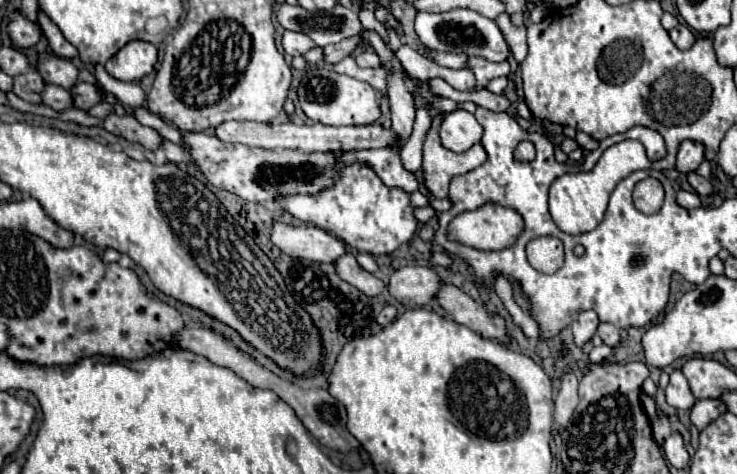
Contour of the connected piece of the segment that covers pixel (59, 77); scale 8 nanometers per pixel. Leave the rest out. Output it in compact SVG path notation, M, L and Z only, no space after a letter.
M41 55L37 69L43 75L45 83L53 83L65 89L71 89L77 83L77 75L79 75L77 67L71 61L57 59L55 55Z

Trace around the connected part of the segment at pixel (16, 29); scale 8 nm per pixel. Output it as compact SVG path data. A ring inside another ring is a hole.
M13 13L13 15L11 15L11 23L9 23L7 31L9 31L11 41L13 41L15 47L19 47L19 49L27 49L27 47L37 45L39 37L41 37L39 27L37 27L35 23L27 21L23 13Z

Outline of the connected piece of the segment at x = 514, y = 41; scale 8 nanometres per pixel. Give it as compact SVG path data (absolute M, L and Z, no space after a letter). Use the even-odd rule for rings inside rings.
M501 13L499 17L497 17L497 25L499 25L499 29L503 31L503 35L505 35L505 41L509 43L509 47L511 47L511 51L513 51L513 57L515 57L515 61L517 63L521 63L523 59L525 59L525 55L527 55L527 41L525 41L525 27L515 27L513 23L509 23L511 19L509 19L509 15L505 15L505 13Z

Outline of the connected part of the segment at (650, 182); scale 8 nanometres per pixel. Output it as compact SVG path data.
M643 179L635 185L635 191L633 191L633 201L635 201L635 207L645 213L645 215L651 215L651 213L657 213L663 205L663 187L657 179Z

